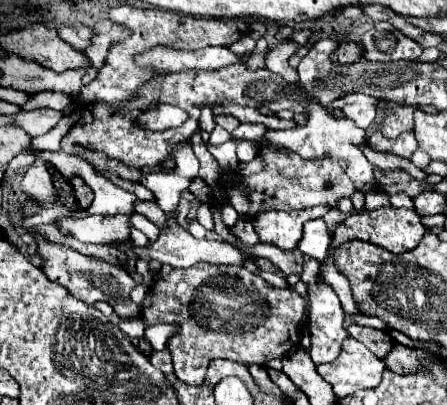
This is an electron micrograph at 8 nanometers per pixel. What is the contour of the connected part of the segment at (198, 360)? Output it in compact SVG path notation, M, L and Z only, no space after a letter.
M200 263L188 269L176 269L162 265L154 277L154 285L142 301L142 321L150 325L166 323L178 325L176 335L168 339L168 351L172 355L174 373L186 385L200 385L210 361L230 359L236 363L266 365L276 357L284 357L300 345L300 323L304 315L304 299L292 289L278 289L264 281L260 275L246 271L246 267L216 267Z

